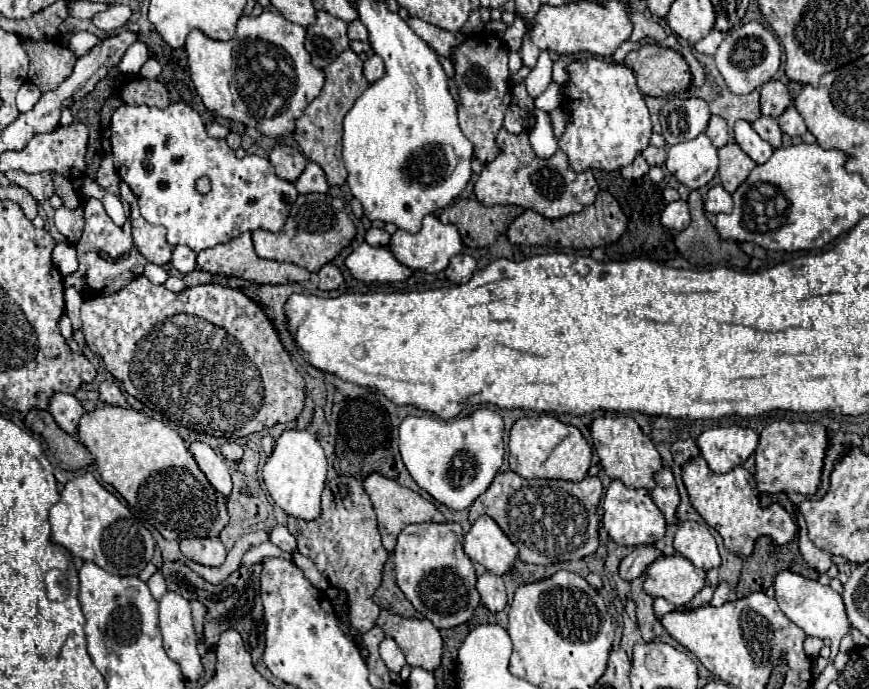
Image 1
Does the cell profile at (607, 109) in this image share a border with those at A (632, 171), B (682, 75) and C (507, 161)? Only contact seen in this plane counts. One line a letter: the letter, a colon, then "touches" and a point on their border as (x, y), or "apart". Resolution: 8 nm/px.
A: touches (630, 162)
B: touches (635, 77)
C: touches (571, 166)

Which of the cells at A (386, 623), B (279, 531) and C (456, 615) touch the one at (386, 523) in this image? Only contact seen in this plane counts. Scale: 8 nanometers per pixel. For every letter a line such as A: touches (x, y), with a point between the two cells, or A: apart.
A: apart
B: apart
C: touches (415, 523)

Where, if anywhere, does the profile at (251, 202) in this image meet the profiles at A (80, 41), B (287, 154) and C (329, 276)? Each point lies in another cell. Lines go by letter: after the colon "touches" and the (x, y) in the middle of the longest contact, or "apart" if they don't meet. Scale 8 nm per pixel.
A: apart
B: touches (276, 173)
C: apart

